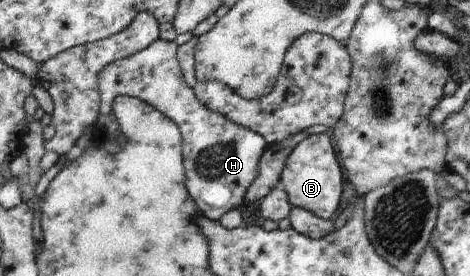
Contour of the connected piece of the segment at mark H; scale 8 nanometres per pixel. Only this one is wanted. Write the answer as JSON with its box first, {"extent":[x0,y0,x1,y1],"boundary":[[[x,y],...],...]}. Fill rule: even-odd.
{"extent":[91,38,267,214],"boundary":[[[158,38],[146,49],[108,64],[99,73],[96,83],[100,107],[97,122],[91,127],[94,143],[109,154],[117,154],[126,147],[112,111],[117,97],[128,96],[150,104],[179,127],[185,184],[193,202],[201,199],[209,207],[217,209],[217,213],[225,214],[245,203],[245,193],[258,175],[257,165],[267,144],[261,135],[210,111],[197,100],[194,90],[184,81],[176,59],[177,49],[174,42]]]}

